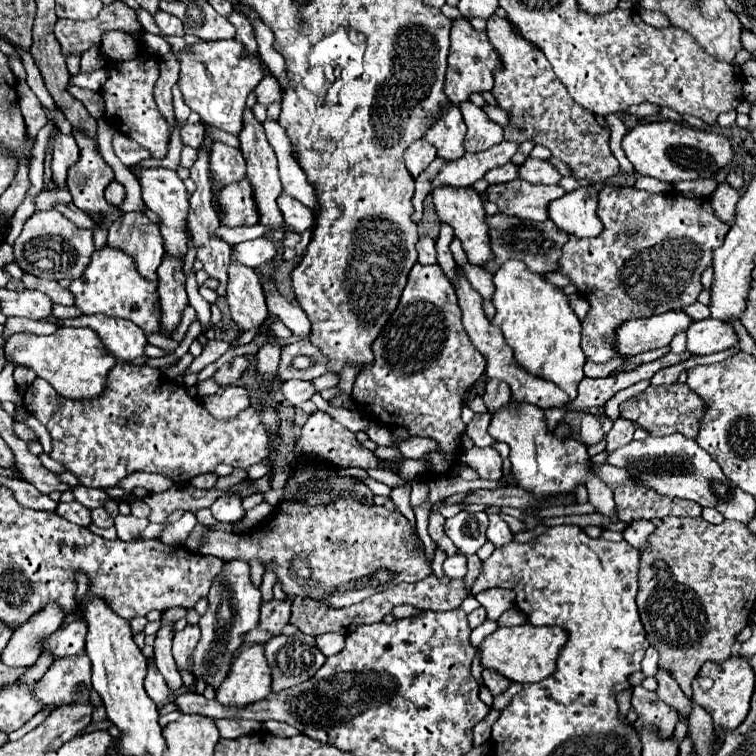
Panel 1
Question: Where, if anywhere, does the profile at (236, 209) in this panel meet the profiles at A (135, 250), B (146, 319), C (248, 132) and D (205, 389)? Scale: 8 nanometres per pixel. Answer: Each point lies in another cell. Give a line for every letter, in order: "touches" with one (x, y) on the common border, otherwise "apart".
A: apart
B: apart
C: touches (253, 198)
D: apart

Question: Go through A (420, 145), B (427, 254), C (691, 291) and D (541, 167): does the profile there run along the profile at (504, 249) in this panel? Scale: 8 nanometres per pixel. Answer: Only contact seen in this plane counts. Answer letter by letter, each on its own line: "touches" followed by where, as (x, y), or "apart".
A: apart
B: apart
C: touches (561, 253)
D: apart

